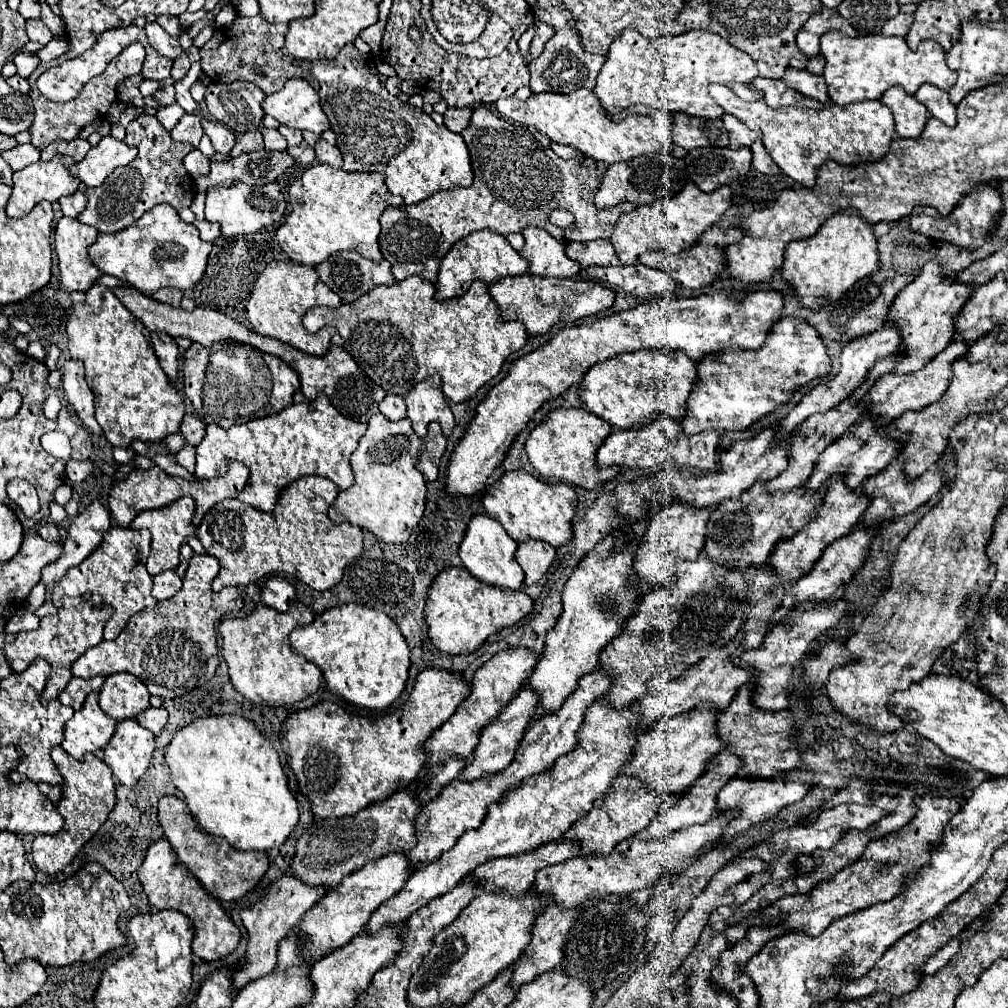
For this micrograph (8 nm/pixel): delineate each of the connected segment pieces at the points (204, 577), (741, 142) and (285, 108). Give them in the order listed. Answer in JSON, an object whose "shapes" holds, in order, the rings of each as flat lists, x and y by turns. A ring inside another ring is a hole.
{"shapes":[[[194,555,182,579,182,589,174,597,156,603,152,609,148,607,134,613,116,639,90,647,78,661,74,661,74,677,90,679,94,675,106,677,126,671,136,675,152,695,160,695,162,699,174,699,190,693,190,689,202,687,214,677,218,667,216,623,224,615,240,611,244,606,236,587,225,587,220,591,222,593,212,591,210,583,218,571,220,565,216,557]],[[724,115,722,121,724,121,724,125,728,129,728,135,730,135,730,145,728,145,730,149,740,149,740,147,752,145,756,139,760,139,758,131,750,131,744,123,740,123,732,115]],[[288,79,284,89,264,99,262,109,280,125,290,129,312,131,320,135,330,127,328,117,320,107,318,93,304,79]]]}

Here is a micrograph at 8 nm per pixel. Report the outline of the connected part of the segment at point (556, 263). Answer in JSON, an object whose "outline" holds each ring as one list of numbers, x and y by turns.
{"outline":[[524,229,526,245,520,255,530,263,532,275,550,275,550,277,576,277,580,265,570,261,564,251,564,243,556,241,542,229]]}

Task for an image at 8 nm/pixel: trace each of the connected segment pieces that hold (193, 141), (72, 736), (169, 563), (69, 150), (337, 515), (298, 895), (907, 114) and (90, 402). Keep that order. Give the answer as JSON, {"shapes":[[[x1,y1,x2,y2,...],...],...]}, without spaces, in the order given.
{"shapes":[[[184,115,178,125,172,129,172,139,174,141,186,141,190,143,192,147,198,147,202,135,204,135,204,129,200,125,200,119,198,115]],[[90,693,82,709,78,709,66,723,62,747,74,759,82,759,88,751,100,755,114,735,114,727,116,721,110,719,98,705,98,693]],[[182,497,178,501,174,501,168,507,162,509,152,509,152,511,142,511,136,515,136,519,132,521,134,529,148,529,152,533,152,551,150,557,146,561,146,569,150,575,158,575,166,569,176,569,180,563,180,547,190,539,196,537,198,525,194,525,194,499,192,497]],[[74,139,74,141,52,141,42,151,42,161,50,161,54,155,70,155,74,161,82,161,86,153,90,151,90,143,86,139]],[[382,413,368,421,368,431,362,435,358,449,350,457,354,471,354,485,340,491,328,509,328,517,334,523,352,523,366,531,372,531,386,543,402,543,410,537,412,529,424,515,426,507,426,481,416,469,416,461,422,453,422,439,412,431,408,419,390,421]],[[284,873,282,877,278,877,270,889,266,891,266,895,252,907,248,909,242,909,240,917,242,917,242,923,244,927,248,929,248,935,250,935,250,941,248,941,248,951,244,955,244,967,240,971,234,973,234,979,232,979,232,985,234,985,234,991,242,989,248,981,252,979,258,979,262,975,268,975,274,965,276,965,276,951,278,951,278,943,280,939,298,925,300,917,310,911,322,897,324,893,328,893,328,887,322,887,322,885,304,885,298,877,294,877,292,873]],[[900,85,890,87,880,97,880,101,890,107,896,121,898,137,918,137,918,133,922,133,928,119,928,111,912,95,906,95]],[[68,359,62,365,64,371,64,395,70,401,70,405,76,409,78,417,82,419,82,423,92,431,92,433,102,433,100,425,94,419,94,397,90,387,86,385,86,377,84,377,84,369,82,369,82,361,78,359]]]}

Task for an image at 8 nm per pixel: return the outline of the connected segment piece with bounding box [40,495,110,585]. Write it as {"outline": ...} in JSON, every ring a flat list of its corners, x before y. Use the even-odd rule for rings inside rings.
{"outline":[[96,495,90,501,90,505,72,521,68,537,64,539,66,553,58,561,52,561,50,565,46,565,46,569,42,569,40,581,46,585,60,581,68,569,80,565,96,549,96,545,102,541,108,529,110,529,110,513,104,507,102,497]]}

